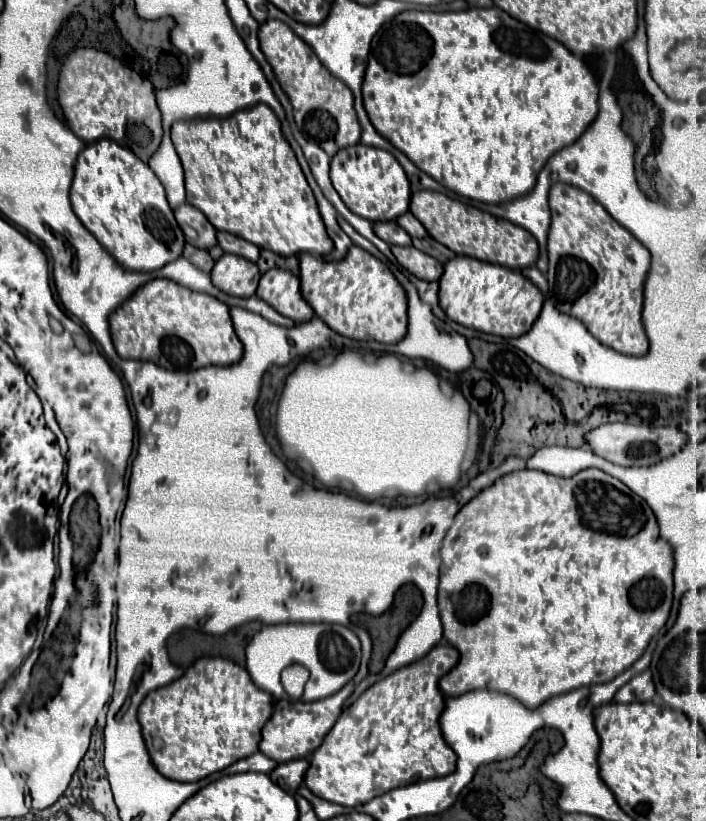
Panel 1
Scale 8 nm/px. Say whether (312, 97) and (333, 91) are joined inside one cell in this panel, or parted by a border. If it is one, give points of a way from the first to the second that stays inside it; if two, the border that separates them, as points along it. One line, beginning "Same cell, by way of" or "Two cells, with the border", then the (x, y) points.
Same cell, by way of (322, 95)

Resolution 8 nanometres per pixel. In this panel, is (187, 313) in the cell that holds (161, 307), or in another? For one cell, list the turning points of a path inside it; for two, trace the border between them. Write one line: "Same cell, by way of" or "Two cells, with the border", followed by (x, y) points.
Same cell, by way of (174, 306)

